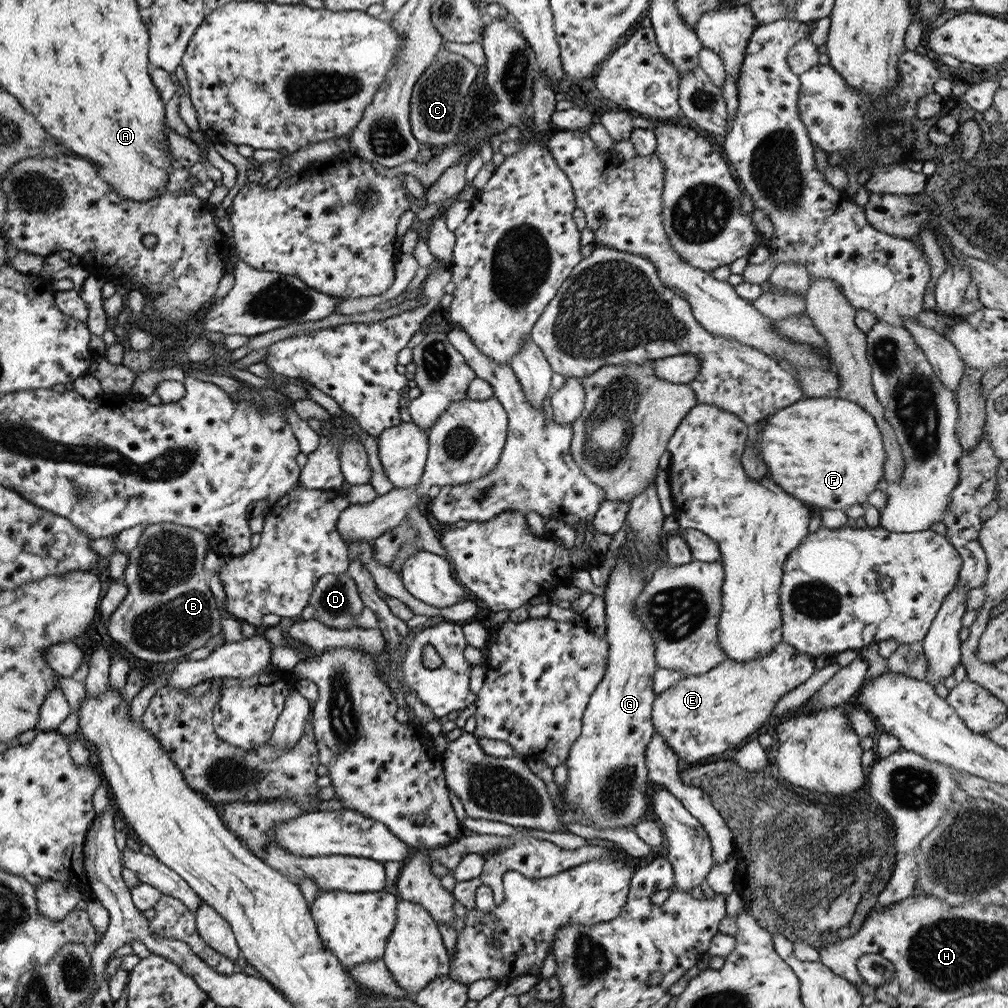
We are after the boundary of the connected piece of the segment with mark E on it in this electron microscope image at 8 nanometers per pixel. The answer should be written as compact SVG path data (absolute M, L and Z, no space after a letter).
M779 641L769 653L753 661L737 662L726 658L706 673L684 676L676 685L669 686L667 690L653 699L651 722L654 733L660 734L664 743L667 743L667 746L676 754L681 766L687 762L693 764L711 754L725 752L737 746L741 741L754 737L758 731L763 729L777 701L799 686L801 682L805 682L817 670L814 658Z

